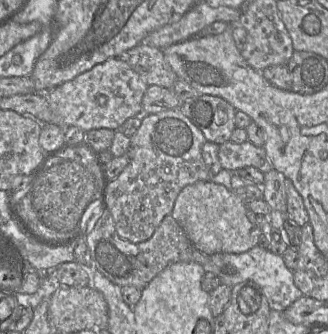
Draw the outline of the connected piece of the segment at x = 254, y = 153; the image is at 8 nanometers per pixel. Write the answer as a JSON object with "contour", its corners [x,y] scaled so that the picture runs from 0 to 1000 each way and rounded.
{"contour":[[[759,419],[741,428],[683,425],[668,434],[665,467],[674,497],[707,518],[720,518],[716,512],[726,506],[768,497],[808,521],[835,503],[805,440],[777,437]]]}

